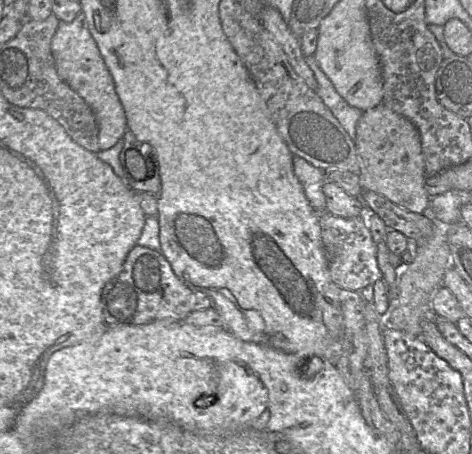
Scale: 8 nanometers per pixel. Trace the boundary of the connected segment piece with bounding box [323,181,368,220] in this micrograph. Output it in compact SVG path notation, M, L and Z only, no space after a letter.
M325 182L323 192L326 197L327 212L346 220L364 218L368 215L366 206L358 198L349 196L340 186Z

